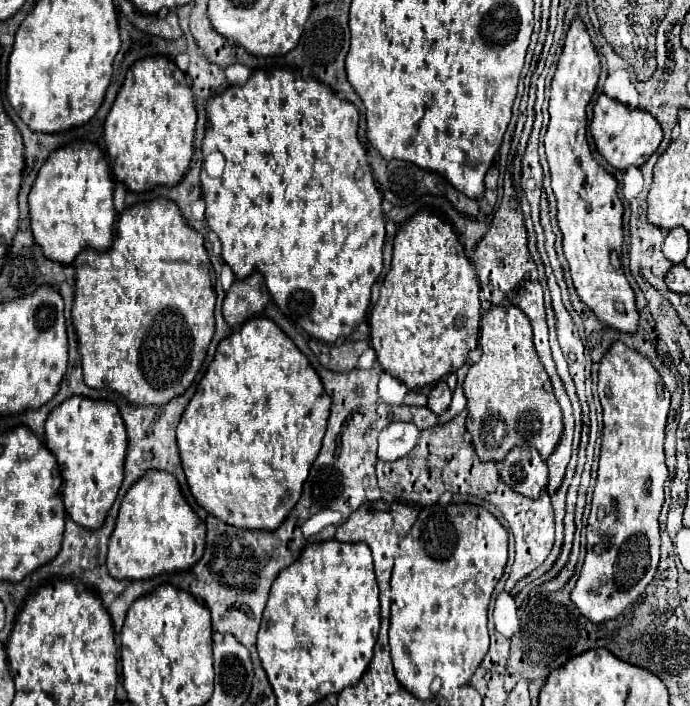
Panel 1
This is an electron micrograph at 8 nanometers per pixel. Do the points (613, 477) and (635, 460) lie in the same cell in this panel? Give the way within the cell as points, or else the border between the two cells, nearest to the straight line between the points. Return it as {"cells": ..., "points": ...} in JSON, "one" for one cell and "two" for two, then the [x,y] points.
{"cells":"one","points":[[622,473]]}

